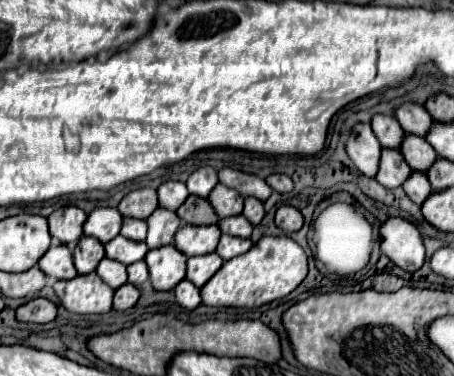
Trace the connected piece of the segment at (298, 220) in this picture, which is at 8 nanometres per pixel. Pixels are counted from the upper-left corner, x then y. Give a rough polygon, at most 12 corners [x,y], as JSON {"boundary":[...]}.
{"boundary":[[282,205],[276,225],[286,231],[300,231],[304,217],[298,209]]}

